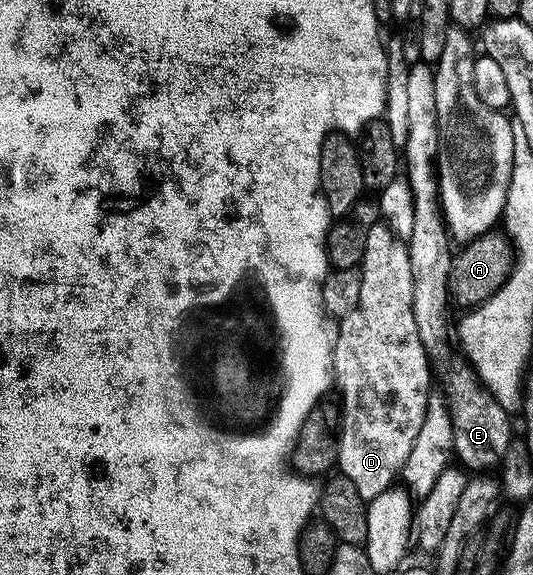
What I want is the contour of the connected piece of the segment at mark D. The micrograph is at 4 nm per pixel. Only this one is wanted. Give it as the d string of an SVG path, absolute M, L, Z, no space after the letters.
M368 244L368 276L366 287L360 299L356 311L352 312L351 317L344 323L341 338L332 347L332 374L334 377L335 391L340 391L340 400L344 403L344 409L340 412L340 424L338 420L338 443L336 459L338 468L346 478L354 482L356 490L365 501L378 498L390 487L393 487L395 478L403 469L406 458L410 458L410 450L414 450L414 438L418 438L418 430L422 430L422 422L426 418L426 406L428 397L433 391L432 372L428 369L428 359L430 353L422 346L422 338L418 338L418 322L414 320L414 306L412 305L412 271L410 270L410 260L404 260L404 256L372 256L372 244Z

